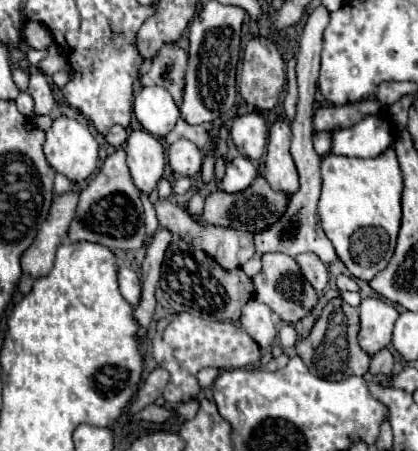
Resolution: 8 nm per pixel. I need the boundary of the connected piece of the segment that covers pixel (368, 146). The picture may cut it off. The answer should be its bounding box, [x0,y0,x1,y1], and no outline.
[331,116,393,158]

